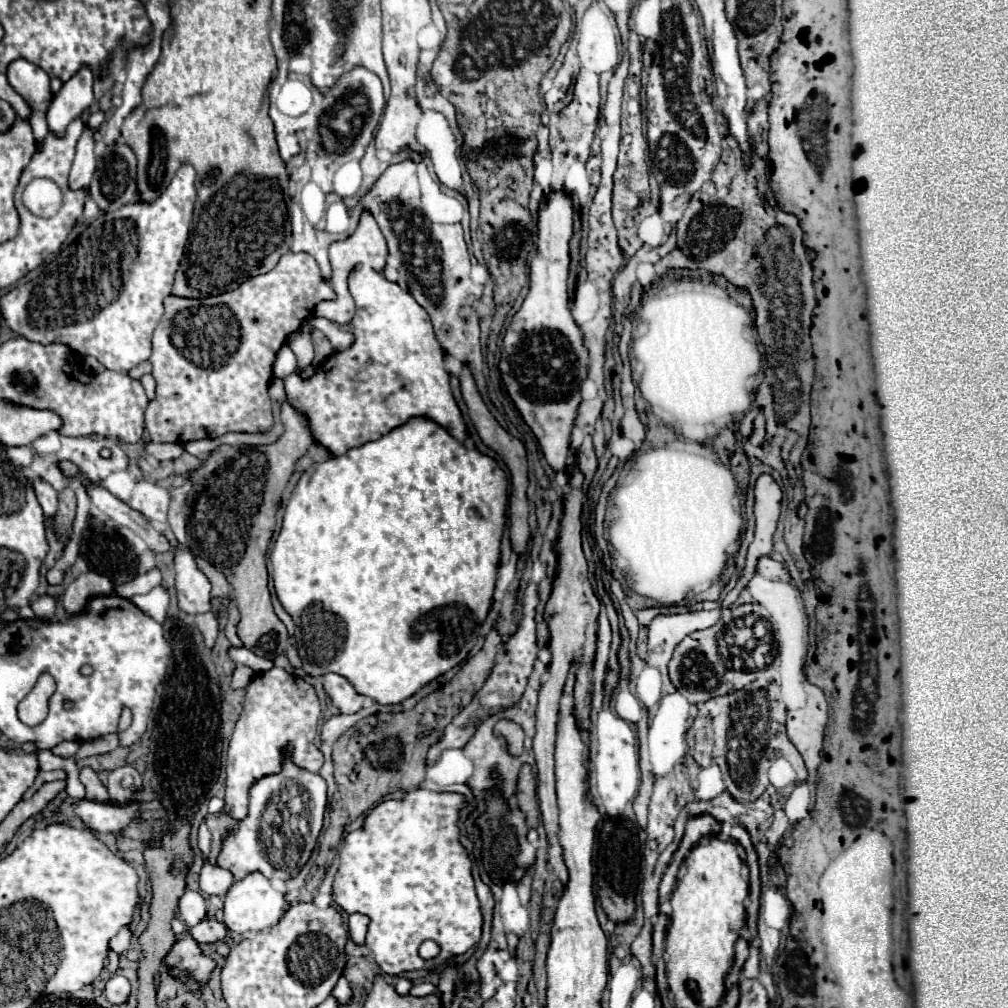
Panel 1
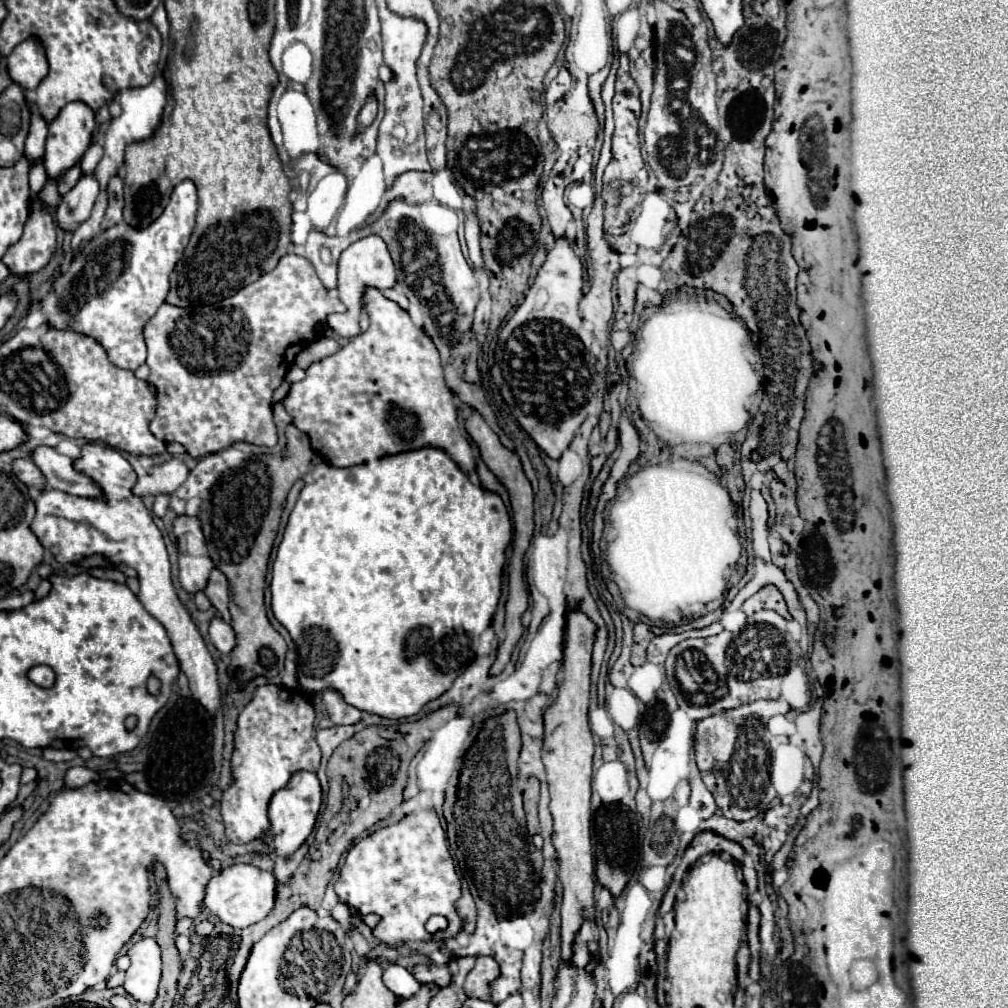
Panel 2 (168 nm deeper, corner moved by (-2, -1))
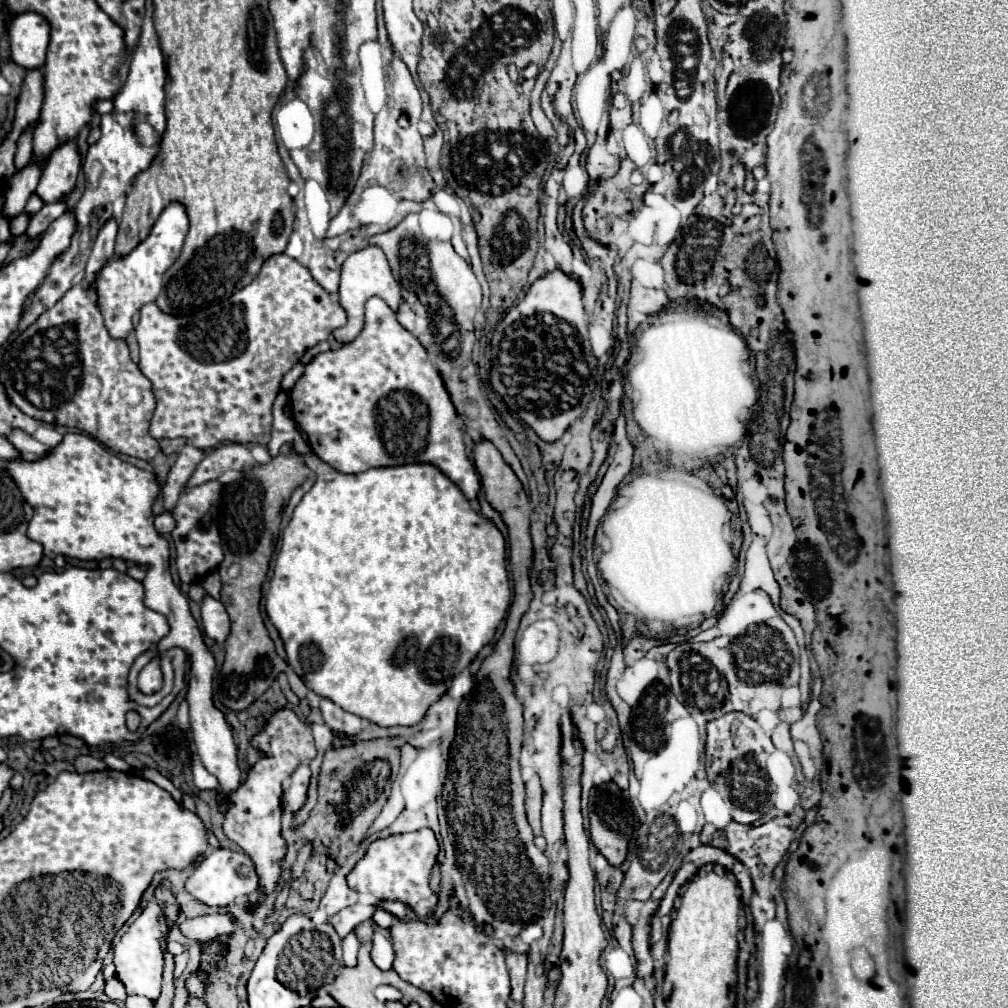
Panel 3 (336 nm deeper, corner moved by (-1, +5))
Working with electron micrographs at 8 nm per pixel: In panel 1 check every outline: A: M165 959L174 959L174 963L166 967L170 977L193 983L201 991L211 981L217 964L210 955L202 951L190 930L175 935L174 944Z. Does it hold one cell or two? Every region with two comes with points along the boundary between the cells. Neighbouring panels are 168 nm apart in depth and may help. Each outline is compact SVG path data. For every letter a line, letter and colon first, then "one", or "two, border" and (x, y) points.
A: one

